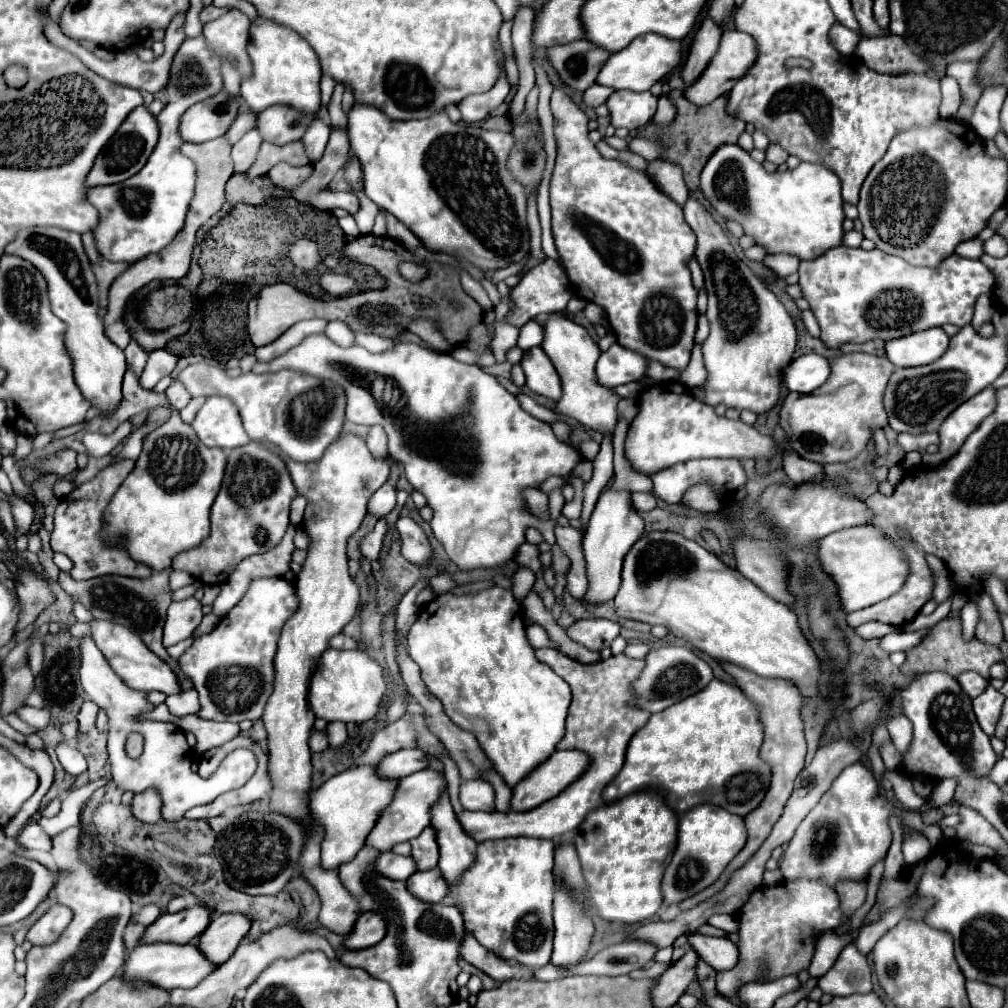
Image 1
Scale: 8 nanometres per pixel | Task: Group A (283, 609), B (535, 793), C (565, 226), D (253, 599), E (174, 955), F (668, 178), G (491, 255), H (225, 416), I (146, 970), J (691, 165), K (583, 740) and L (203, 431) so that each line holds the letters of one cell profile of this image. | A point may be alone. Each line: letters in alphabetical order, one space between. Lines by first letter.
A D
B
C
E I
F
G
H L
J
K

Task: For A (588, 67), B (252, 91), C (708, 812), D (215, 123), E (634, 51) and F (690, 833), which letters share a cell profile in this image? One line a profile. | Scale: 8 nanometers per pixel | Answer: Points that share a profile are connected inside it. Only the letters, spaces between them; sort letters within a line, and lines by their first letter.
A
B
C F
D
E

